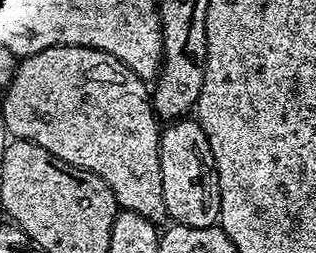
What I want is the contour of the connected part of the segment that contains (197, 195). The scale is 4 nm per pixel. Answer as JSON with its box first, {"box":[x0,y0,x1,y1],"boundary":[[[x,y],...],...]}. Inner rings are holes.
{"box":[159,116,221,228],"boundary":[[[183,116],[167,125],[162,127],[159,135],[161,182],[167,197],[167,218],[172,223],[193,228],[216,225],[221,208],[221,188],[213,148],[209,148],[209,140],[194,117]]]}

